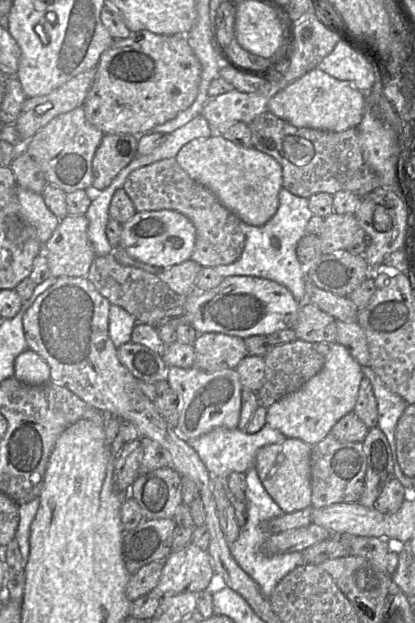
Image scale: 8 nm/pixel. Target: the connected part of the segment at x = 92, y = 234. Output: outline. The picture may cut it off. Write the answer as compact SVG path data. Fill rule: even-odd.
M131 162L120 171L109 187L93 195L85 216L88 219L88 238L92 243L96 256L104 256L113 253L113 246L106 235L106 225L110 219L109 207L114 193L123 188L127 177L133 172L129 167Z

